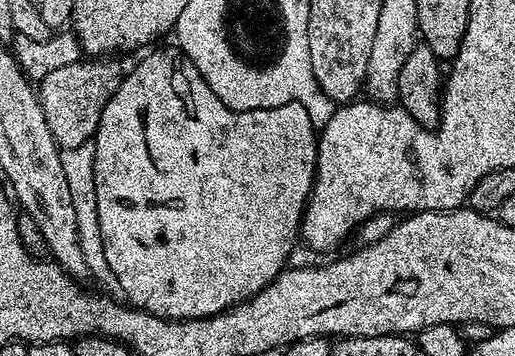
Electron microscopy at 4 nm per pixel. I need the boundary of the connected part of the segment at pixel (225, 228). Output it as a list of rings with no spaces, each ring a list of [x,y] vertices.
[[[170,45],[170,47],[163,48],[162,51],[152,51],[148,52],[150,55],[146,59],[141,59],[134,67],[130,66],[128,68],[119,89],[115,89],[111,101],[107,101],[107,105],[99,117],[97,134],[91,140],[95,149],[95,201],[99,209],[99,233],[103,237],[103,253],[107,253],[107,265],[111,265],[111,273],[115,273],[115,281],[119,281],[121,286],[120,294],[122,296],[126,295],[124,298],[138,311],[146,311],[164,319],[206,319],[219,314],[221,311],[228,311],[236,303],[242,303],[243,300],[250,299],[255,293],[263,290],[277,274],[286,270],[287,264],[290,262],[290,260],[288,261],[289,254],[292,253],[293,246],[299,243],[301,214],[305,211],[305,202],[309,200],[309,194],[313,188],[313,178],[317,172],[317,136],[319,131],[318,128],[314,127],[311,117],[307,117],[307,109],[303,109],[303,105],[298,103],[279,105],[275,109],[255,109],[254,111],[232,111],[227,109],[227,105],[223,105],[223,101],[219,101],[219,97],[215,97],[215,93],[211,93],[211,85],[207,85],[207,81],[203,81],[199,69],[195,69],[193,62],[180,49]]]

